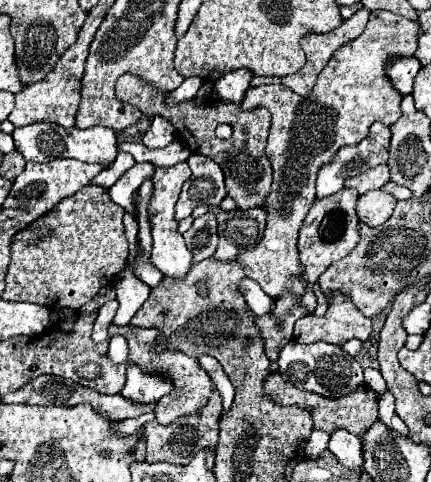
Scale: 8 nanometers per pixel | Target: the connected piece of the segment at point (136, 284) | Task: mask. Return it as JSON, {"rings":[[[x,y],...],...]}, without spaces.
{"rings":[[[126,266],[118,274],[118,282],[116,282],[114,288],[112,286],[110,288],[102,288],[102,292],[98,292],[98,296],[90,304],[86,304],[80,312],[94,312],[102,304],[106,304],[108,300],[116,298],[120,302],[120,308],[118,308],[118,312],[114,316],[114,324],[126,326],[132,320],[132,316],[140,310],[140,306],[146,302],[146,298],[150,294],[150,286],[146,286],[144,282],[140,282],[132,274],[132,266]]]}

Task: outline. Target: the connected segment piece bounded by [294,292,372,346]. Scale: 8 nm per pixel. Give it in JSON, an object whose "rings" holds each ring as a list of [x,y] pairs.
{"rings":[[[332,292],[332,298],[328,302],[328,312],[324,316],[304,316],[296,322],[294,326],[294,340],[300,344],[312,344],[312,342],[328,342],[328,344],[338,344],[342,346],[344,342],[358,338],[358,340],[368,340],[372,330],[372,322],[370,318],[366,318],[348,296],[340,294],[340,292]]]}

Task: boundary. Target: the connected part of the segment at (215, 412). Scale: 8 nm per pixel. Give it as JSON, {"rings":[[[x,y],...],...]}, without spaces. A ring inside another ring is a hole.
{"rings":[[[212,390],[206,406],[198,414],[180,416],[172,424],[162,426],[158,420],[144,424],[146,434],[146,462],[170,462],[186,466],[200,450],[216,450],[218,444],[218,420],[222,416],[222,396],[218,390]]]}

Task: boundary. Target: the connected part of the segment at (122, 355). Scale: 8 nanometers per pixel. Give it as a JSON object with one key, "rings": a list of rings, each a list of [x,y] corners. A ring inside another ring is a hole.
{"rings":[[[114,336],[110,340],[110,350],[108,350],[108,356],[114,364],[122,364],[126,362],[126,356],[128,356],[128,346],[126,346],[126,340],[122,336]]]}

